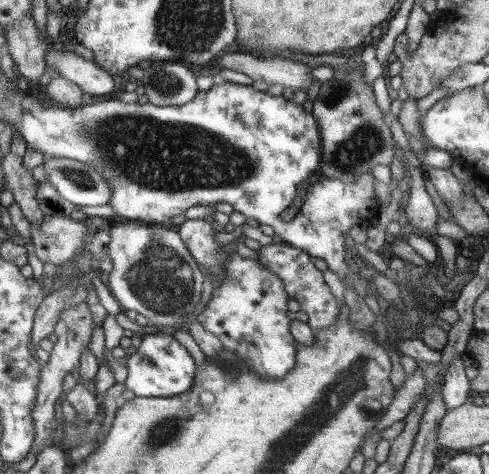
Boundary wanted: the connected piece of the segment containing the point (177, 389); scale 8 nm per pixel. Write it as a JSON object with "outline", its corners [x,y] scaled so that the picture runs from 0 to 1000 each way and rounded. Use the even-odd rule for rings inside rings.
{"outline":[[[346,700],[290,709],[290,722],[280,732],[280,741],[258,755],[258,764],[264,783],[256,819],[270,823],[278,838],[313,842],[372,831],[389,823],[403,778],[397,755],[384,738]]]}

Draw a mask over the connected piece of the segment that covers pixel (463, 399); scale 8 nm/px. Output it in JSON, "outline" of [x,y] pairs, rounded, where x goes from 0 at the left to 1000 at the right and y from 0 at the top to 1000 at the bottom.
{"outline":[[[939,751],[910,781],[910,797],[900,831],[912,850],[914,865],[945,857],[961,842],[957,833],[965,827],[961,821],[963,802],[953,795],[949,766],[945,764]]]}

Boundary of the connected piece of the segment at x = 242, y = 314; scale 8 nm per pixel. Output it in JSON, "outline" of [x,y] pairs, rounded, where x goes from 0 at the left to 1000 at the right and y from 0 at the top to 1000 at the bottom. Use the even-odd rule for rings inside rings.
{"outline":[[[485,530],[456,557],[460,591],[438,605],[421,652],[401,669],[421,700],[442,707],[456,734],[509,764],[532,793],[577,797],[603,774],[605,717],[585,662],[585,610],[573,584],[532,553],[497,544]]]}

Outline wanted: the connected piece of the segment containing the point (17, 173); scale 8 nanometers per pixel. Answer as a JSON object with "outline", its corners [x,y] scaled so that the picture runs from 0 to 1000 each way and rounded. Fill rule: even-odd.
{"outline":[[[20,314],[2,348],[14,392],[29,411],[29,432],[43,439],[57,468],[80,477],[92,464],[92,451],[78,439],[74,422],[78,384],[70,382],[65,367],[47,352],[47,331],[25,325]]]}

